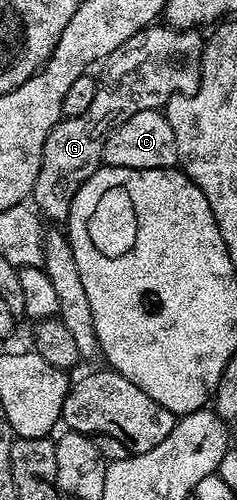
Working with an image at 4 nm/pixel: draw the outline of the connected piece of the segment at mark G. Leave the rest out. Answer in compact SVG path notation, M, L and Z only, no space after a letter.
M150 24L135 36L131 36L131 40L127 40L118 50L109 54L103 63L105 71L99 74L95 100L91 100L91 108L87 108L87 112L83 112L83 116L78 118L62 117L61 121L55 124L55 128L51 128L47 144L43 144L43 160L31 195L32 205L39 211L42 219L50 218L53 224L68 223L75 192L79 192L85 181L96 170L101 169L105 157L105 139L119 123L135 116L135 112L161 110L169 103L172 94L189 92L196 87L201 81L203 49L203 38L197 34L200 33L196 29L175 30L168 24Z

